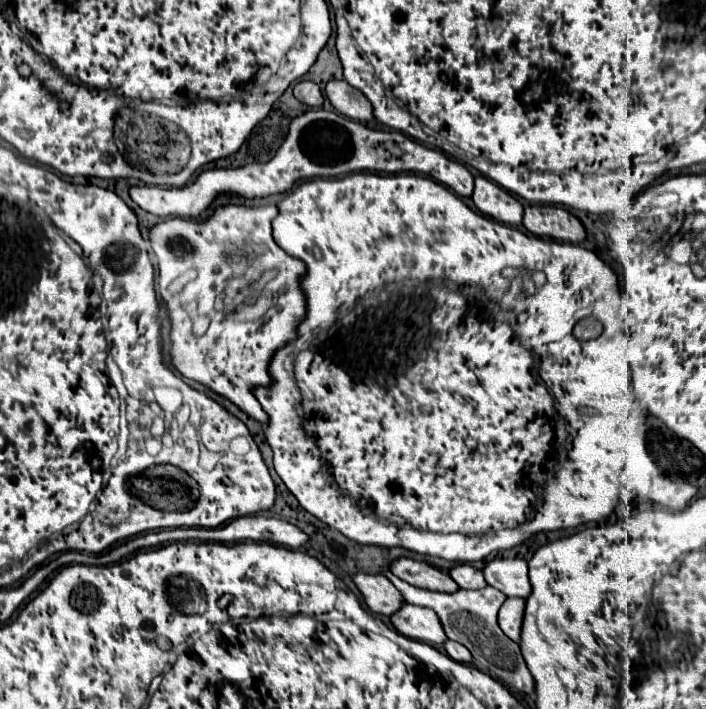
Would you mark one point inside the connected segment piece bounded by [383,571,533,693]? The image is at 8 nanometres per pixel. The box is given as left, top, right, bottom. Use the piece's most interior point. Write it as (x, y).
(469, 617)

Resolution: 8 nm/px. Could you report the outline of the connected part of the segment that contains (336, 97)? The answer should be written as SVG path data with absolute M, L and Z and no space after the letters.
M331 79L325 85L325 97L331 105L349 119L355 121L371 121L371 103L367 103L365 95L359 89L353 89L347 81Z

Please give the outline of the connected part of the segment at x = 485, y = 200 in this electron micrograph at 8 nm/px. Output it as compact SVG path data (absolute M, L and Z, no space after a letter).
M475 177L475 189L471 195L475 207L491 217L493 221L505 223L505 225L521 225L523 219L523 205L507 191L497 187L485 177Z

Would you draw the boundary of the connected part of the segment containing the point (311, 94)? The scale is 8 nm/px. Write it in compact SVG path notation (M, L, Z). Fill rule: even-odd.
M299 81L293 87L293 95L299 101L303 101L305 105L311 105L311 107L319 107L323 103L323 93L313 81Z

